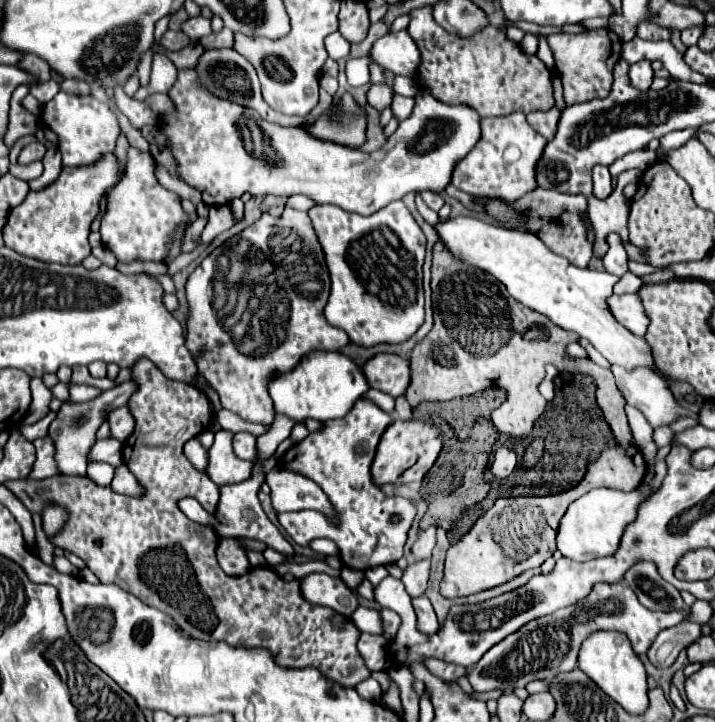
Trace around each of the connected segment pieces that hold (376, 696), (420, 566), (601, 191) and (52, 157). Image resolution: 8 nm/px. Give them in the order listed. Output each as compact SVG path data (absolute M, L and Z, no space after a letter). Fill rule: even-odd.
M368 678L368 680L364 680L356 686L356 690L358 690L358 694L362 696L362 698L366 698L366 700L370 700L370 702L380 702L380 698L382 698L382 688L380 688L380 684L374 678Z
M428 558L408 564L408 568L404 570L402 582L404 582L404 586L406 586L406 592L408 592L412 598L424 594L426 582L428 582L428 574L430 574L430 560L428 560Z
M596 166L596 170L592 170L594 176L594 196L598 200L604 200L612 194L612 182L610 182L610 172L606 166Z
M48 148L46 154L44 154L44 174L36 180L30 182L30 190L44 190L48 188L50 184L56 182L56 178L60 176L62 172L62 162L60 162L60 152L56 148Z

